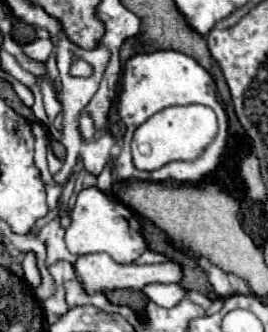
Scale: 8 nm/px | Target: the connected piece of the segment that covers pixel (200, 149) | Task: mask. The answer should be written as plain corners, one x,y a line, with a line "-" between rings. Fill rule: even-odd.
199,104
165,108
135,130
135,136
131,140
133,164
137,170
153,172
175,160
193,162
205,152
205,148
215,140
215,136
217,136
217,116
211,108

